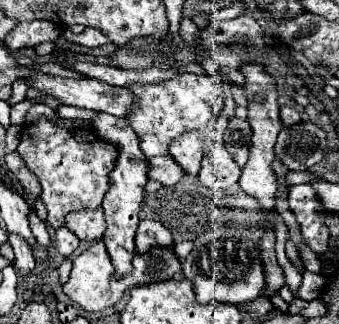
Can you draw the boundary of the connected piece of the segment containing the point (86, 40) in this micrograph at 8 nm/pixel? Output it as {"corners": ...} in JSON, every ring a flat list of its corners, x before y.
{"corners":[[87,26,85,32,79,34,79,36,75,36,67,30,67,32,63,32,63,38,71,40,75,44,81,44,81,46,89,46,89,48,97,48,97,46,107,44,107,36,99,28,91,28,91,26]]}

